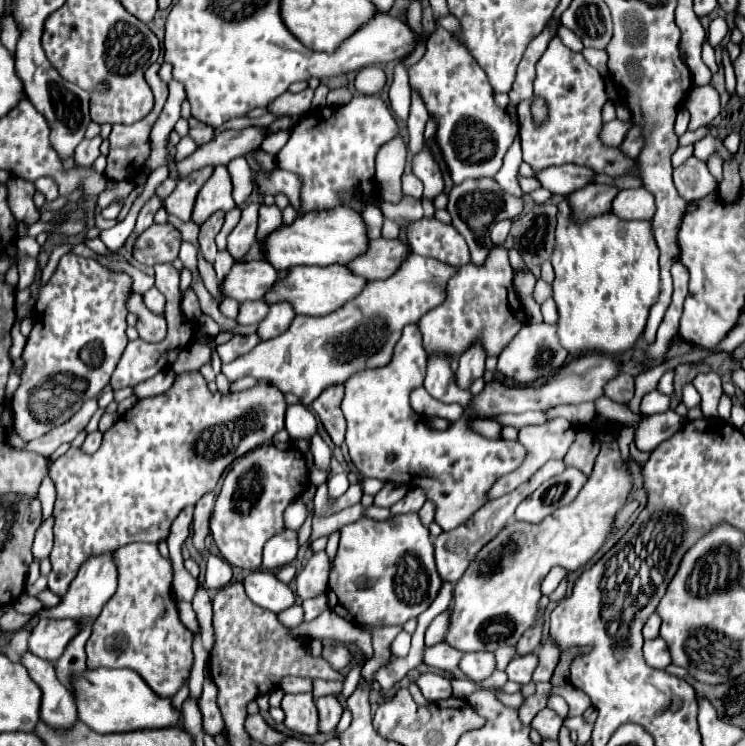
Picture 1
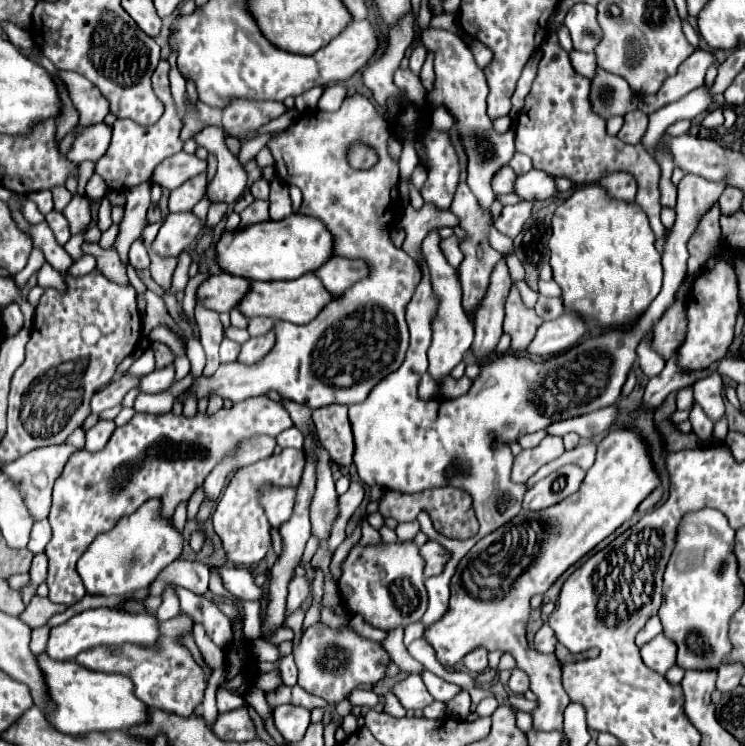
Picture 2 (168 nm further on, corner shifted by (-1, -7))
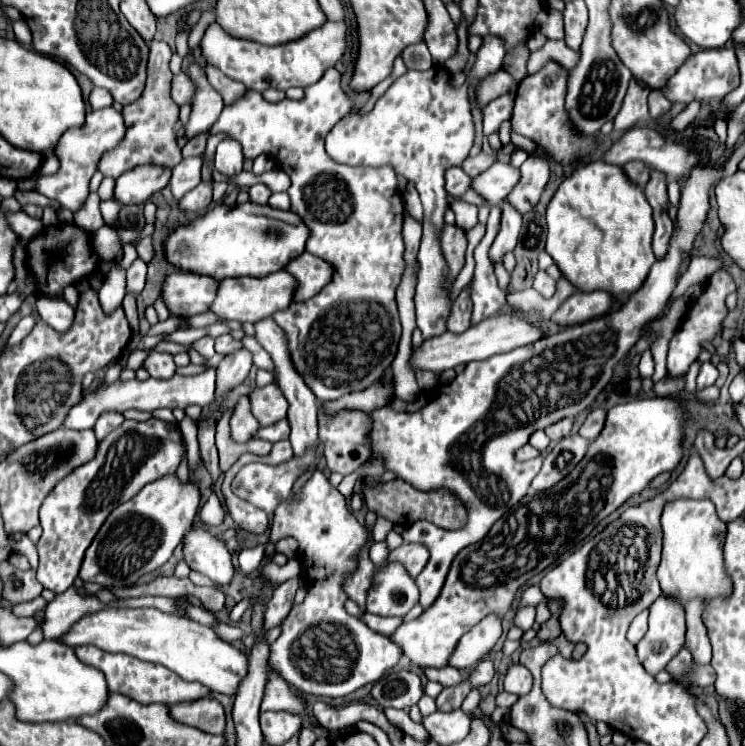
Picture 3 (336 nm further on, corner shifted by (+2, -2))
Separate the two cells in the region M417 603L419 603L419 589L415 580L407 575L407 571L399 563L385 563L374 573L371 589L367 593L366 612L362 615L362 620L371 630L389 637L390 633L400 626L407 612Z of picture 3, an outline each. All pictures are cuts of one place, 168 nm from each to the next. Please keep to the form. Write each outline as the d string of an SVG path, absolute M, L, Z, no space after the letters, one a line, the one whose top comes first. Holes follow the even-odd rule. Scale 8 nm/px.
M399 563L378 567L366 598L366 612L382 617L404 619L407 612L419 603L415 580Z
M364 612L362 620L369 628L371 628L371 630L388 637L396 627L400 626L400 622L403 621L402 618L382 617L370 614L369 612Z

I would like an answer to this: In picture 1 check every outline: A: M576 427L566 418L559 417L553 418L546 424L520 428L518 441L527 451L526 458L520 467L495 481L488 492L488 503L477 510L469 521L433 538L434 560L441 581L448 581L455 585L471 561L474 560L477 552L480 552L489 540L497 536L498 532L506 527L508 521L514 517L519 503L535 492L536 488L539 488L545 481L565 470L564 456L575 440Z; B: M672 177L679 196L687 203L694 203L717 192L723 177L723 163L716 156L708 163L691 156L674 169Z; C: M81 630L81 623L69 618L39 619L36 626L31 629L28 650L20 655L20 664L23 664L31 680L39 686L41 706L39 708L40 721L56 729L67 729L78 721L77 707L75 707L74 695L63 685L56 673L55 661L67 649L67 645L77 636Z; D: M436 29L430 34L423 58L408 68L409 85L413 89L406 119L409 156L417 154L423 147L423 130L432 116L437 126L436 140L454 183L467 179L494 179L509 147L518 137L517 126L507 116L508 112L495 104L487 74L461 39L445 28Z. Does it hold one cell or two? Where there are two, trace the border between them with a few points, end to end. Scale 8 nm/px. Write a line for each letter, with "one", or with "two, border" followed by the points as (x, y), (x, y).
A: two, border (563, 459), (547, 460), (517, 487), (503, 495), (488, 499)
B: two, border (707, 163), (706, 167), (715, 180), (716, 189)
C: two, border (28, 650), (35, 655), (54, 662)
D: two, border (413, 90), (421, 96), (430, 115)

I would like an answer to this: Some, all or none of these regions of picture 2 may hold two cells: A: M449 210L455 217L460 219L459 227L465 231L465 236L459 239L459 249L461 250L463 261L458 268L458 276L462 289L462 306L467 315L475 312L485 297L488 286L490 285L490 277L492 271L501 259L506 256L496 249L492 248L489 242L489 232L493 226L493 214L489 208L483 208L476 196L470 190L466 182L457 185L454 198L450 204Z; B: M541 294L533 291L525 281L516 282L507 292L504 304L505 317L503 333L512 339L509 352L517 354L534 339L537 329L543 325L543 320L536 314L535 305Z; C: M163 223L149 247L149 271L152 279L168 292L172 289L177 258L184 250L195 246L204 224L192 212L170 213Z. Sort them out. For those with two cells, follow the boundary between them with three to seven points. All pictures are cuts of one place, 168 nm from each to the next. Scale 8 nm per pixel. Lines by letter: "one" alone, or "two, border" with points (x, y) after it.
A: one
B: two, border (515, 285), (522, 302), (534, 310)
C: two, border (149, 249), (156, 255), (176, 258)

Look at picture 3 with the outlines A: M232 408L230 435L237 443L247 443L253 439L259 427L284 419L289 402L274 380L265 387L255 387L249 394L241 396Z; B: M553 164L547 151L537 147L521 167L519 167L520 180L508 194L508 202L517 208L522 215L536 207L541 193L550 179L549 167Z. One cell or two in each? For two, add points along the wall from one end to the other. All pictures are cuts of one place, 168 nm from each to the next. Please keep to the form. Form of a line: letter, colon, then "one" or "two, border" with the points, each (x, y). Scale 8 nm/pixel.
A: two, border (249, 394), (251, 413), (260, 426)
B: one

